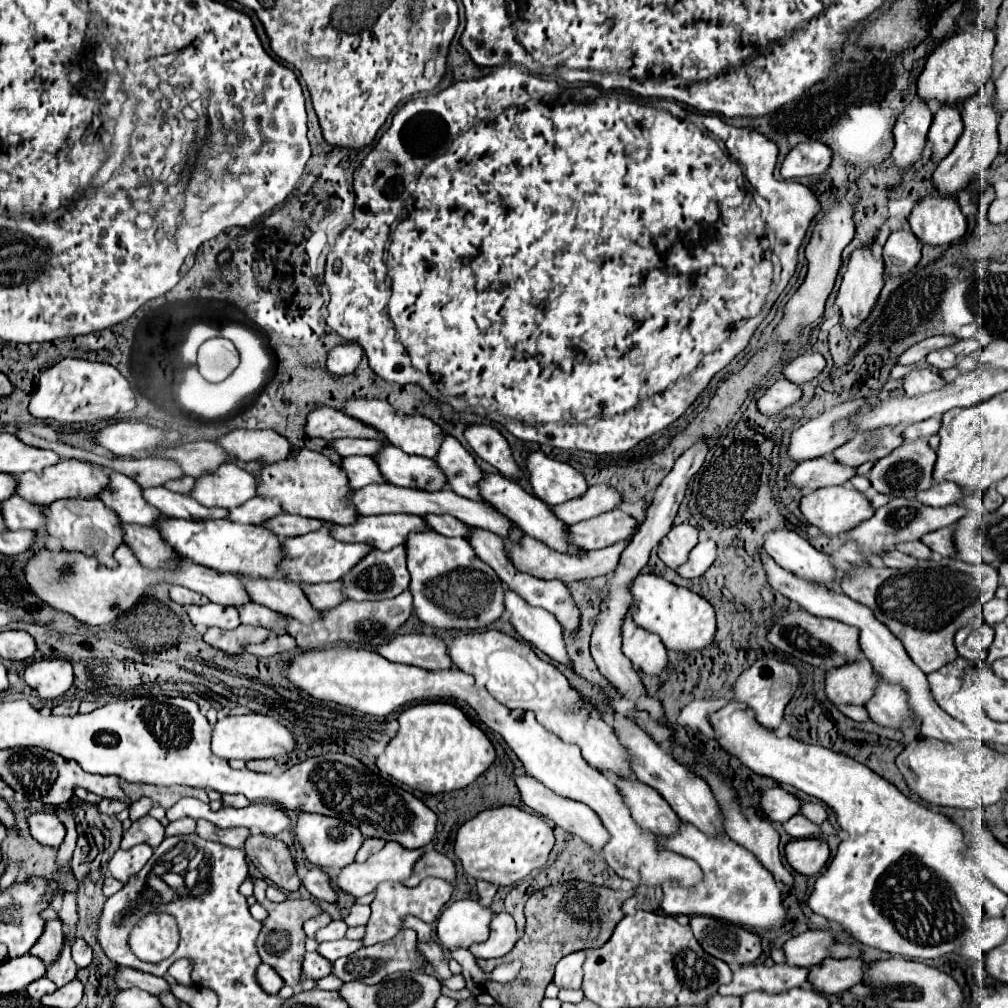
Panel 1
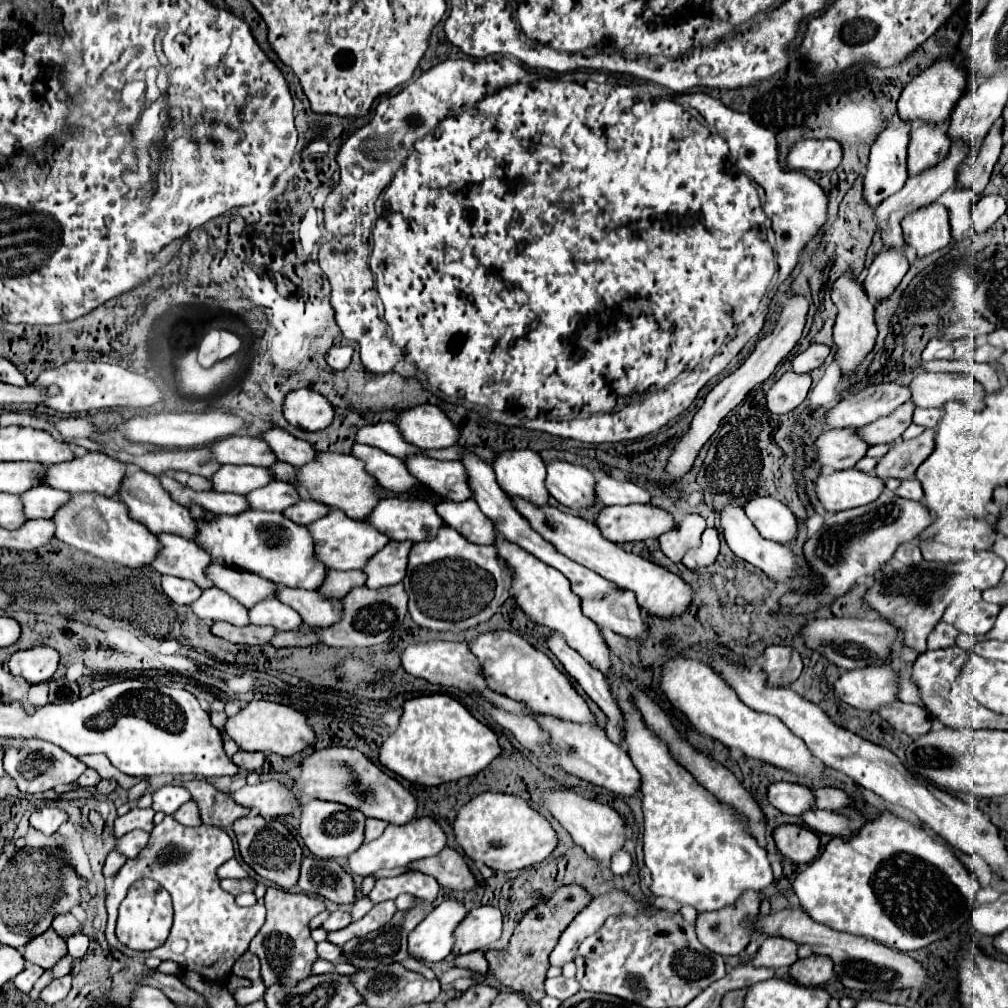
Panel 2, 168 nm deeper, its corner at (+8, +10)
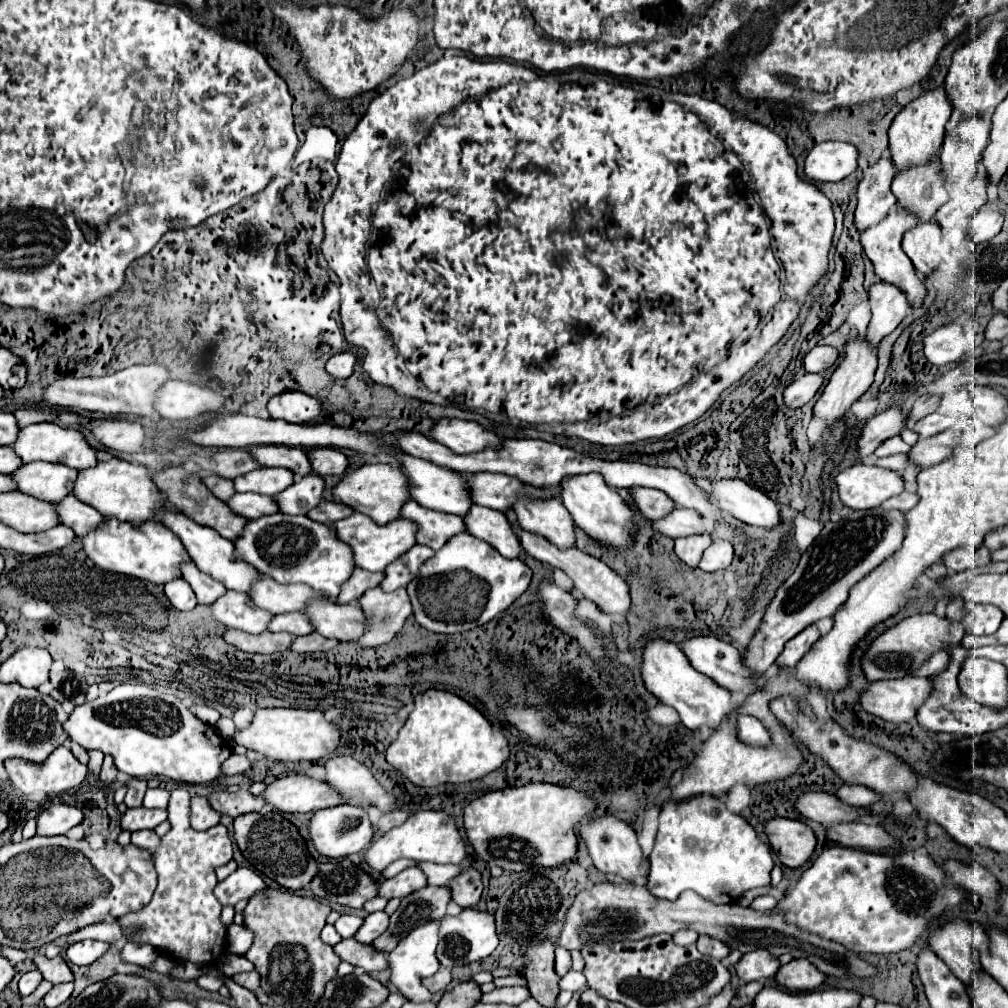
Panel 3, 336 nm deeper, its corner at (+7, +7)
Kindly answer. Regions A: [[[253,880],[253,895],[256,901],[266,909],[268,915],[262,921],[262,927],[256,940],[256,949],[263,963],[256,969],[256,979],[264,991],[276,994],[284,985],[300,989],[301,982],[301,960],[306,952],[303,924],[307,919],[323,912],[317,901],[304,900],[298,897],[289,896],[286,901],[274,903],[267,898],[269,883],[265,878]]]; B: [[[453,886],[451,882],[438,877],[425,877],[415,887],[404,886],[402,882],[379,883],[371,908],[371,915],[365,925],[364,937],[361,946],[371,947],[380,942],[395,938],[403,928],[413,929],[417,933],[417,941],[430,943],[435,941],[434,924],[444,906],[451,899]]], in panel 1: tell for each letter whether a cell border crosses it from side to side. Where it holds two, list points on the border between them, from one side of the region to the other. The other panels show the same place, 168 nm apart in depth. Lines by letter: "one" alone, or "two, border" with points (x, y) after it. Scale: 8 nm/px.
A: two, border (263, 962), (268, 964), (285, 984)
B: two, border (433, 925), (408, 915), (402, 921), (403, 927)

